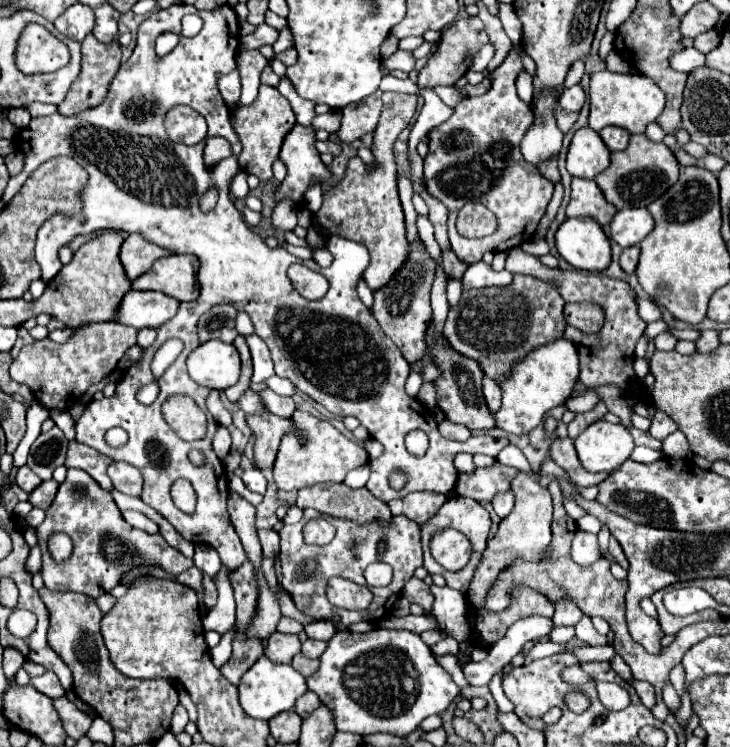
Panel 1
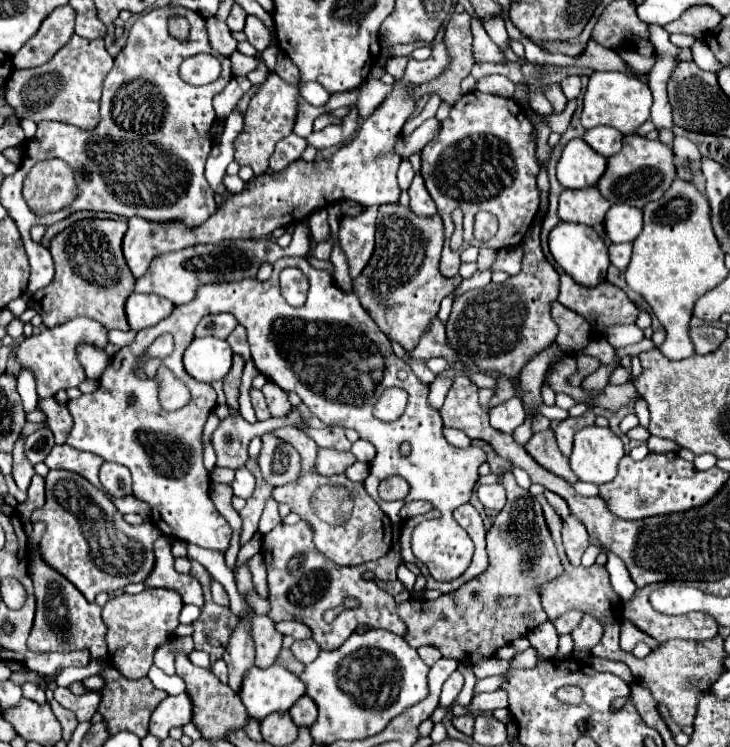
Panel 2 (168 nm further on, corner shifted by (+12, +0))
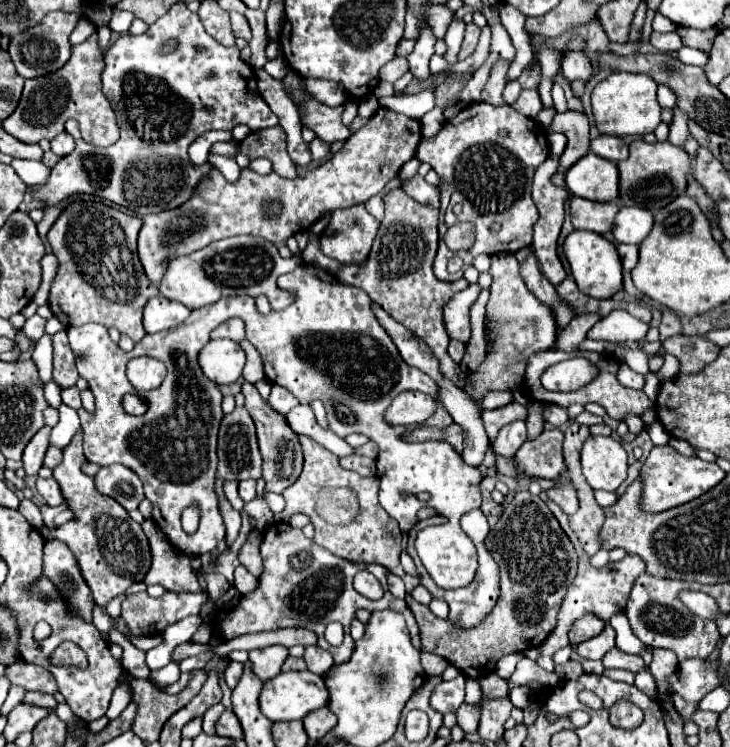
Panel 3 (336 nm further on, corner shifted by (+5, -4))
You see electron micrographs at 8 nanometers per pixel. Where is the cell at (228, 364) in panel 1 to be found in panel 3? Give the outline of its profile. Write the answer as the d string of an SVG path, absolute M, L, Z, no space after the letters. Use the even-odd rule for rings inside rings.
M209 340L199 352L199 366L211 382L231 384L241 376L245 366L245 352L237 342Z

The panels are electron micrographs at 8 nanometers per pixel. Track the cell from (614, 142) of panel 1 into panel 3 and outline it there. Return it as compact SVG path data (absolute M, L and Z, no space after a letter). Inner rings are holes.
M601 134L599 138L591 140L591 150L595 154L599 154L601 158L611 160L611 162L619 162L619 160L625 160L629 156L627 142L619 136L607 136L607 134Z

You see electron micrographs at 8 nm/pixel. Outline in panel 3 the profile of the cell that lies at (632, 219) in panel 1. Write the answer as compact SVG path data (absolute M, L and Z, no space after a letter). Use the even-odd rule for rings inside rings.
M621 208L615 216L613 236L623 244L641 244L653 226L653 214L643 208Z

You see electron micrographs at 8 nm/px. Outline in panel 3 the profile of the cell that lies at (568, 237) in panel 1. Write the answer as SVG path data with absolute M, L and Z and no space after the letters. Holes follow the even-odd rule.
M573 230L563 242L563 254L565 254L565 258L571 266L571 274L583 294L593 296L593 298L611 298L615 292L621 290L623 276L621 276L619 254L617 254L615 246L609 240L605 240L601 234Z

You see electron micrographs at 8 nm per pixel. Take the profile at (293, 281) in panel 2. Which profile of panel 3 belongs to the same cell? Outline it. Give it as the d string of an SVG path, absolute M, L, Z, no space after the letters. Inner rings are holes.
M233 236L209 244L207 248L201 248L187 256L173 258L159 284L159 294L175 302L181 302L189 310L213 304L219 300L219 296L227 298L233 294L247 294L257 298L259 294L265 294L273 310L283 310L289 304L293 304L295 298L287 290L281 290L275 282L281 274L295 270L299 264L299 256L281 258L277 248L259 236Z

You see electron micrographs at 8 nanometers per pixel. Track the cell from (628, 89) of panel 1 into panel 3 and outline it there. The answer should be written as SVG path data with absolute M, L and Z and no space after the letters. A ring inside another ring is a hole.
M613 72L609 78L599 82L591 94L595 126L601 134L613 136L643 136L653 132L661 124L661 106L655 98L657 84L645 74Z

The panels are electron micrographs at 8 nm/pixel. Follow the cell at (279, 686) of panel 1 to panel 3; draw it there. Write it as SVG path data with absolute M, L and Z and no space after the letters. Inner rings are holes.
M303 670L303 672L281 672L275 678L267 680L263 684L261 696L259 696L259 706L261 712L271 720L271 722L279 722L279 720L303 720L309 712L321 708L327 704L327 688L321 676Z

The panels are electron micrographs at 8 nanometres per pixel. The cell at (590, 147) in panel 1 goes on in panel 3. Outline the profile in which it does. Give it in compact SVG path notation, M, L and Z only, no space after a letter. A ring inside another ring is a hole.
M593 152L579 158L565 174L567 188L581 198L609 202L619 196L617 164Z

